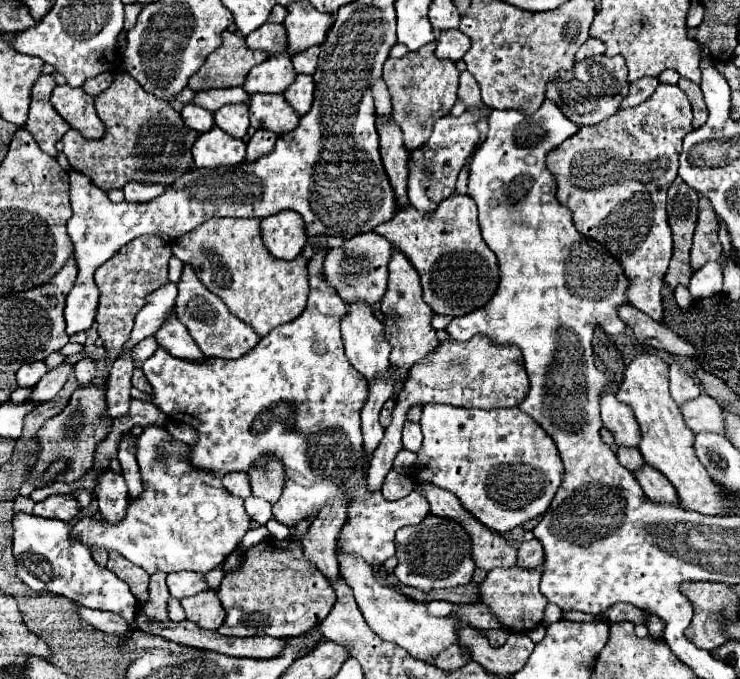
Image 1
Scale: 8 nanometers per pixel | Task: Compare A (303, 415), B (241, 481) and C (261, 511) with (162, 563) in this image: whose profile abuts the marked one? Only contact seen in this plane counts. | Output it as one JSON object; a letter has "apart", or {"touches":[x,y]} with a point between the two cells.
{"A":{"touches":[199,467]},"B":{"touches":[229,491]},"C":{"touches":[247,513]}}

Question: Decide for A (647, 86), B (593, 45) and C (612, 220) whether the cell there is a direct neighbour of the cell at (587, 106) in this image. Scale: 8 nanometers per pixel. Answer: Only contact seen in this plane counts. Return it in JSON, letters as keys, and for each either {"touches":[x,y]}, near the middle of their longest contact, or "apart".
{"A":{"touches":[625,95]},"B":{"touches":[589,57]},"C":{"touches":[602,120]}}

